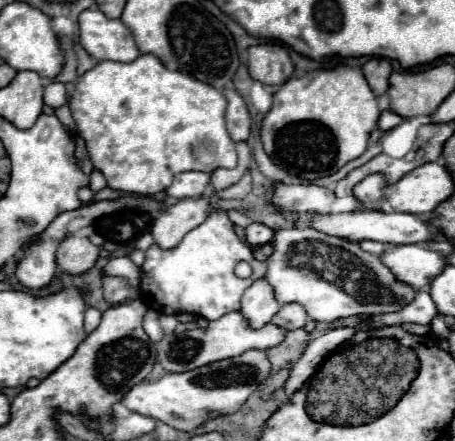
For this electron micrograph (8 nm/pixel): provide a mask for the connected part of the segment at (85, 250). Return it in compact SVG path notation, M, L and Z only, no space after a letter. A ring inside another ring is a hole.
M69 235L59 243L57 267L69 275L87 273L99 259L99 247L95 247L87 237Z

